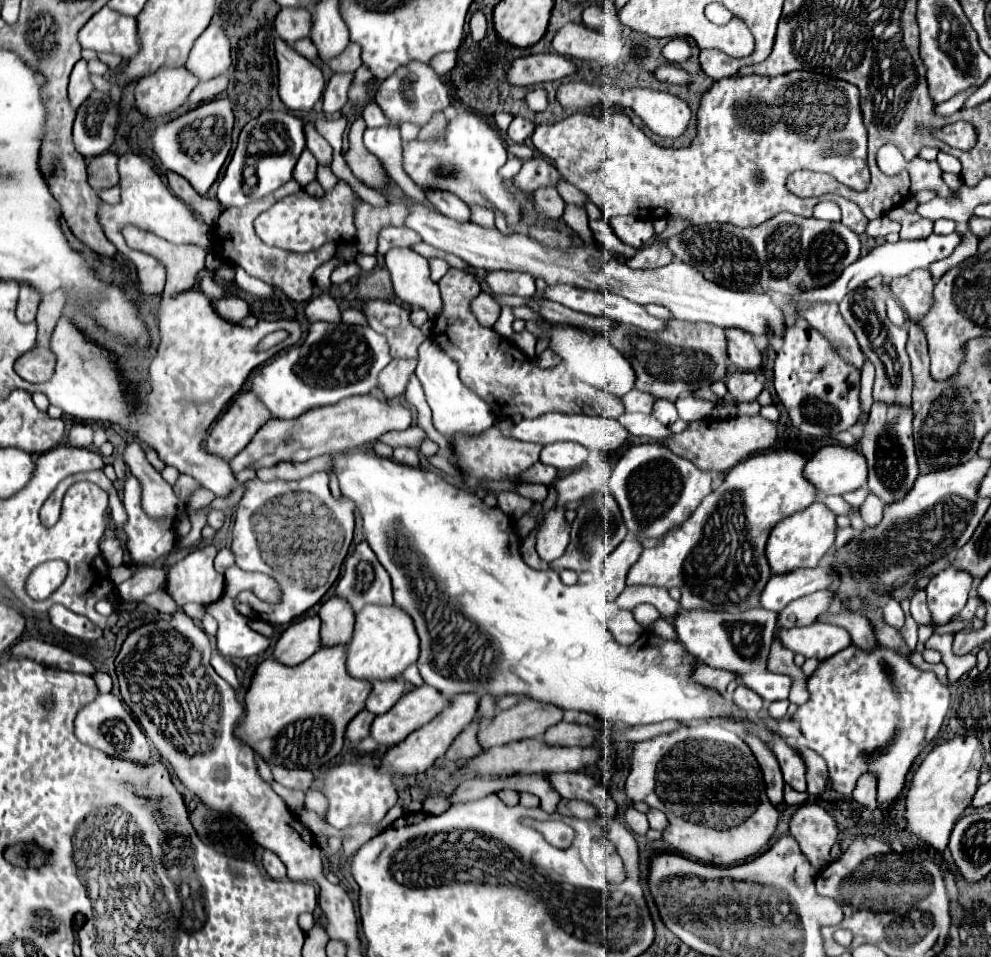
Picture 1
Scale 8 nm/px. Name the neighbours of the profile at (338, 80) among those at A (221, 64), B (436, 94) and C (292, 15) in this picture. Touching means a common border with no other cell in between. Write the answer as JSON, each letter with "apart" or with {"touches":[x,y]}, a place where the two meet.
{"A":"apart","B":"apart","C":"apart"}

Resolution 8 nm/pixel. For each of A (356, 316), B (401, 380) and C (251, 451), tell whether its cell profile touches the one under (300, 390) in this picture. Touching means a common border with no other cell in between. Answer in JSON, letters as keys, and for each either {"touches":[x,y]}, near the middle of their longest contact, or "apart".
{"A":{"touches":[352,325]},"B":{"touches":[381,371]},"C":{"touches":[320,406]}}

